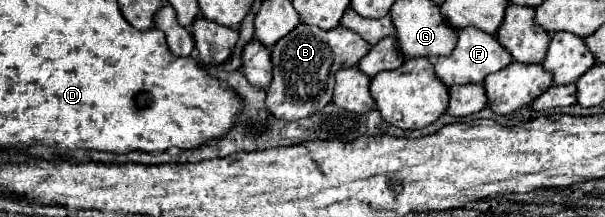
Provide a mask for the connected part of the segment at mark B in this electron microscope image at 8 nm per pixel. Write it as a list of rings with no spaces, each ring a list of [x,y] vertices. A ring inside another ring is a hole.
[[[300,23],[272,49],[274,79],[266,97],[268,111],[284,121],[296,121],[318,113],[324,105],[328,105],[328,101],[332,101],[336,71],[354,67],[368,51],[370,45],[358,33],[344,29],[342,25],[334,27],[332,31],[320,31],[318,27]]]

